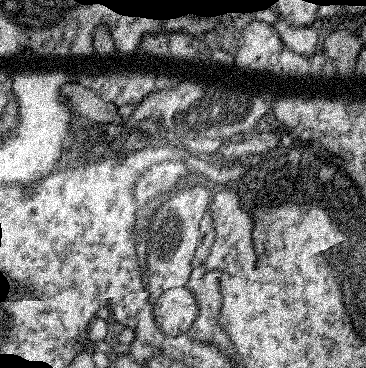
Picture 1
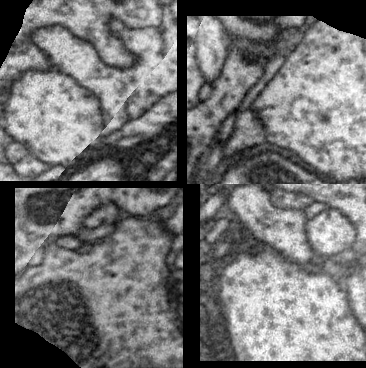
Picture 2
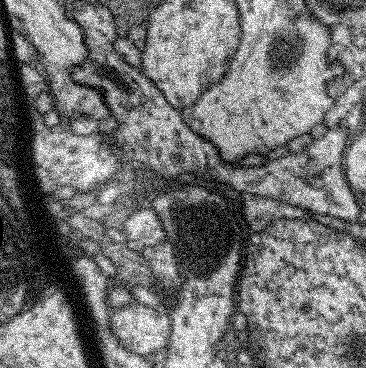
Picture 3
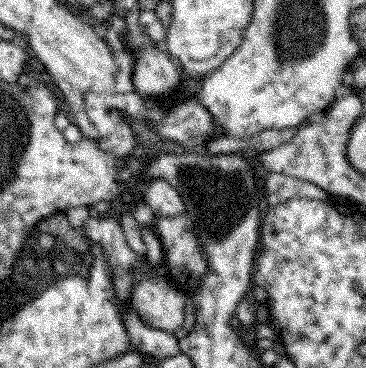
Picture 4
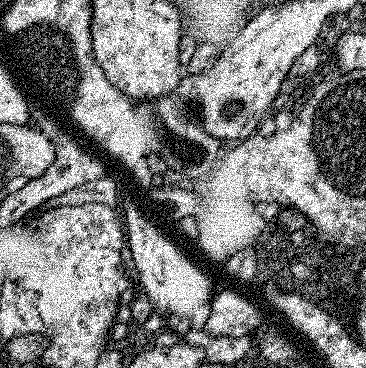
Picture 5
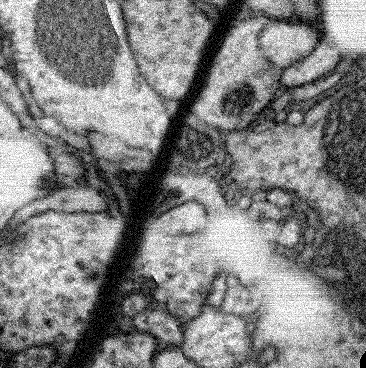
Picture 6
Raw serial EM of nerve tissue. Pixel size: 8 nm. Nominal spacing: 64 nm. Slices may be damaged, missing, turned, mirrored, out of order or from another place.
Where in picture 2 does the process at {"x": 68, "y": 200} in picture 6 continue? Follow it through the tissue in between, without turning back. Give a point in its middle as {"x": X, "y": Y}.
{"x": 250, "y": 130}

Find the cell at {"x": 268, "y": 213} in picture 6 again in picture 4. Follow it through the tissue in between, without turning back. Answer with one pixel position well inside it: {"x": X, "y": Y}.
{"x": 94, "y": 230}

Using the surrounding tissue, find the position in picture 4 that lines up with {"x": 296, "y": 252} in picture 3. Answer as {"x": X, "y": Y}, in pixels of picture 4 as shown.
{"x": 311, "y": 228}

